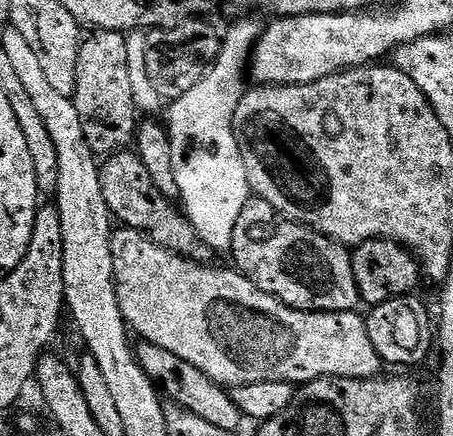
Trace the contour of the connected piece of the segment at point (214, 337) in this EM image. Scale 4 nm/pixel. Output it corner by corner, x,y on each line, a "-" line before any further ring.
118,228
112,234
114,283
120,312
127,327
139,339
168,348
180,360
196,364
221,386
233,388
246,382
280,380
305,384
317,378
377,378
383,373
381,356
368,340
365,317
354,310
335,314
297,310
264,292
237,269
221,270
218,264
203,264
160,248
140,231

